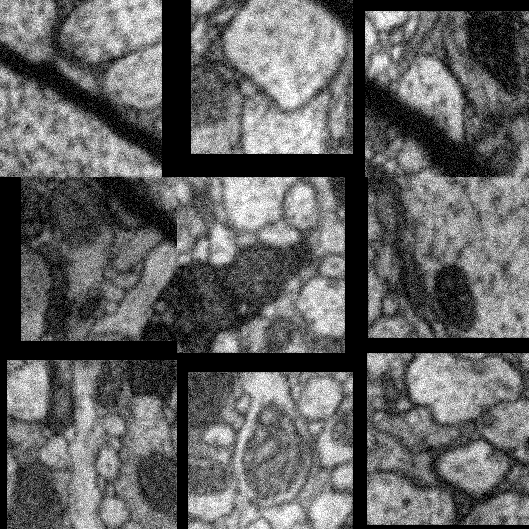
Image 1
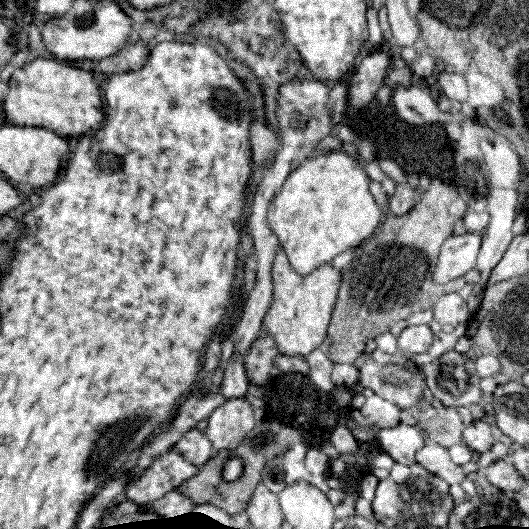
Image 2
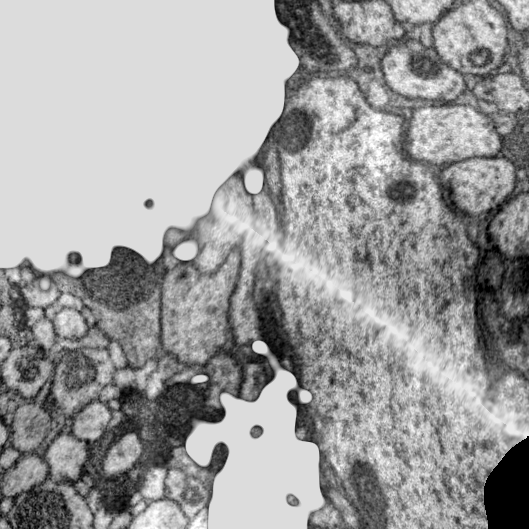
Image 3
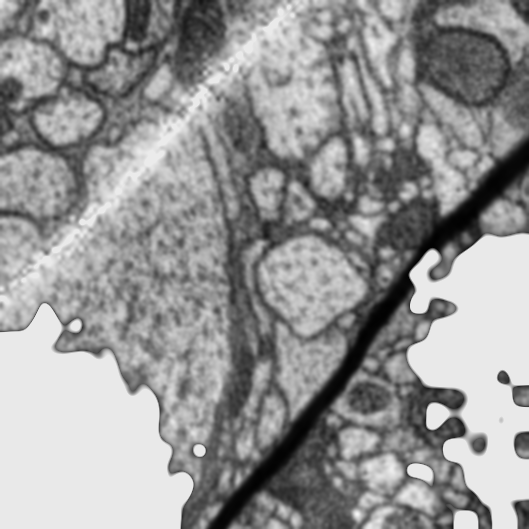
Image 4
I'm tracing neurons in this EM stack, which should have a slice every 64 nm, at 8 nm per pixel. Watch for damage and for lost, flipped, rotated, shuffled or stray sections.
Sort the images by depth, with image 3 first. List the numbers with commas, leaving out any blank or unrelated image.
3, 2, 4, 1

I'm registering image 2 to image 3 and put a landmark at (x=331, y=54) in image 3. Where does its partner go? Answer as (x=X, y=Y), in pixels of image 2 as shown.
(x=190, y=22)

